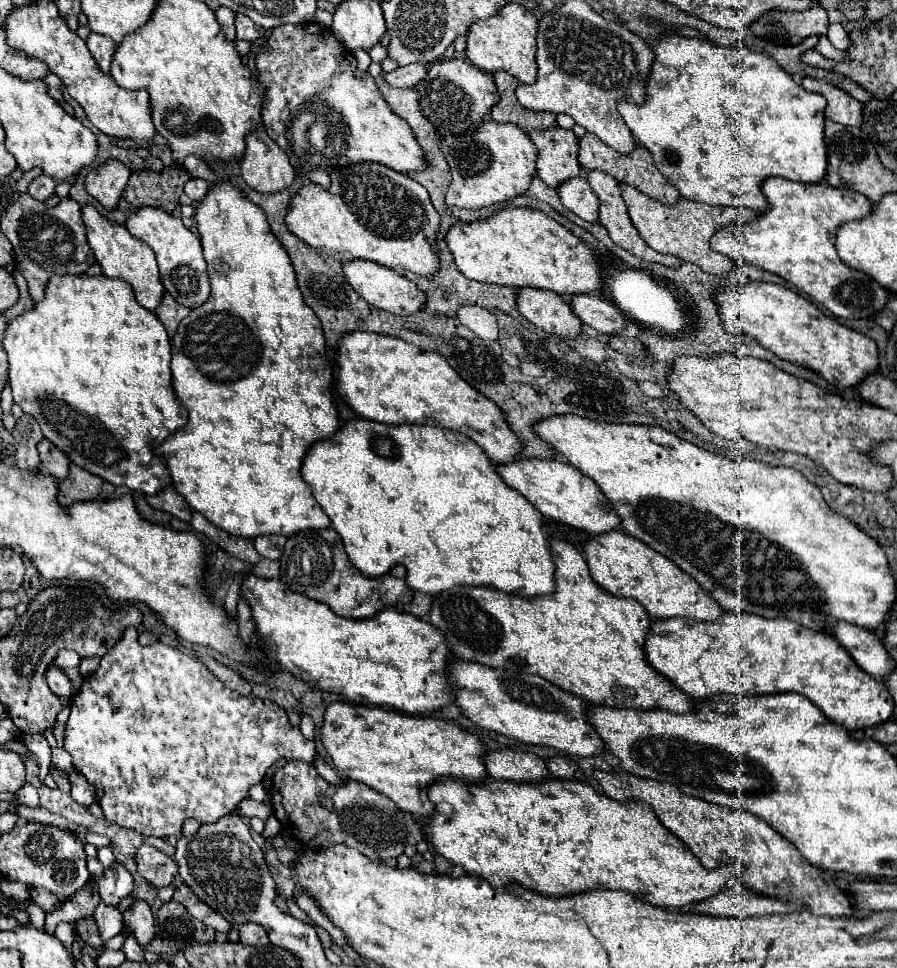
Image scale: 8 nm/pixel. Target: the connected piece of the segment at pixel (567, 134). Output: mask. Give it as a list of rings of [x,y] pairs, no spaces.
[[[553,127],[547,131],[529,131],[529,139],[537,147],[537,177],[549,187],[557,187],[565,179],[581,173],[577,161],[577,137],[569,129]]]

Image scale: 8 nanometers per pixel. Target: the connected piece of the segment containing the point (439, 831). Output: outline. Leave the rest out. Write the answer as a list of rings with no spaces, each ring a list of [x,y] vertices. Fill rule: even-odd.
[[[439,777],[427,789],[427,795],[435,805],[435,811],[425,825],[425,835],[433,849],[447,861],[461,865],[471,875],[487,879],[495,887],[519,883],[543,895],[617,889],[631,891],[635,899],[643,899],[645,903],[663,909],[681,909],[709,899],[729,885],[737,885],[739,875],[745,869],[741,861],[721,865],[715,871],[703,869],[699,859],[695,859],[677,837],[661,827],[645,803],[617,803],[581,781],[551,777],[537,783],[515,783],[485,777],[477,783],[467,783],[457,777]]]

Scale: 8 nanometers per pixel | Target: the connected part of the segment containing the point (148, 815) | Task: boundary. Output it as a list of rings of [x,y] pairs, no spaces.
[[[135,627],[125,629],[121,639],[101,659],[99,669],[93,675],[85,677],[79,695],[73,697],[73,701],[71,701],[71,715],[67,719],[67,731],[65,731],[65,741],[63,741],[63,747],[73,757],[73,767],[77,771],[81,771],[85,775],[85,779],[93,785],[97,803],[101,805],[107,821],[111,821],[115,825],[121,825],[125,829],[133,829],[133,831],[137,831],[141,835],[153,835],[153,837],[161,837],[161,839],[179,837],[185,819],[197,819],[201,825],[205,825],[205,823],[219,821],[227,813],[233,813],[237,809],[239,801],[243,801],[249,795],[249,789],[263,781],[265,771],[277,759],[285,757],[285,759],[301,759],[301,761],[307,761],[307,763],[313,761],[315,741],[305,739],[303,733],[299,731],[299,727],[293,727],[289,723],[285,711],[279,705],[275,705],[269,699],[259,699],[259,697],[253,697],[253,695],[249,695],[249,697],[239,695],[237,691],[231,691],[231,689],[223,687],[221,681],[215,675],[211,675],[207,671],[207,667],[203,663],[199,663],[195,657],[183,655],[175,647],[163,645],[161,641],[151,643],[151,645],[141,645],[137,641],[137,637],[139,637],[139,633],[137,633]]]

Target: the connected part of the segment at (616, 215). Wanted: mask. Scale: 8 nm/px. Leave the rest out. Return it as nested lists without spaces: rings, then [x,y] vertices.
[[[585,171],[585,179],[587,183],[591,185],[591,189],[595,191],[595,195],[599,197],[599,223],[609,231],[609,237],[623,249],[627,249],[629,253],[633,253],[635,257],[643,259],[643,261],[653,261],[653,263],[661,263],[661,265],[667,265],[667,267],[679,267],[681,265],[681,259],[673,257],[673,255],[663,255],[663,253],[657,253],[653,251],[637,233],[637,229],[633,227],[629,215],[627,215],[627,205],[621,197],[621,191],[619,191],[619,181],[613,179],[611,175],[603,173],[603,171]]]

